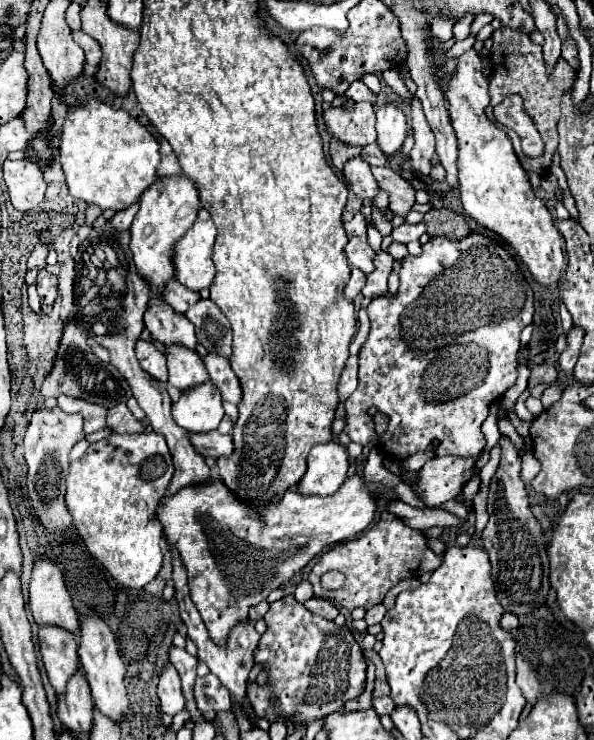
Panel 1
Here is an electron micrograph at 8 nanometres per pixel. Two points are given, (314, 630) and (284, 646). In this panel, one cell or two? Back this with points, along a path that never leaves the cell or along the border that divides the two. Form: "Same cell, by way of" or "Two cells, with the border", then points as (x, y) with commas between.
Same cell, by way of (308, 653), (286, 648)

